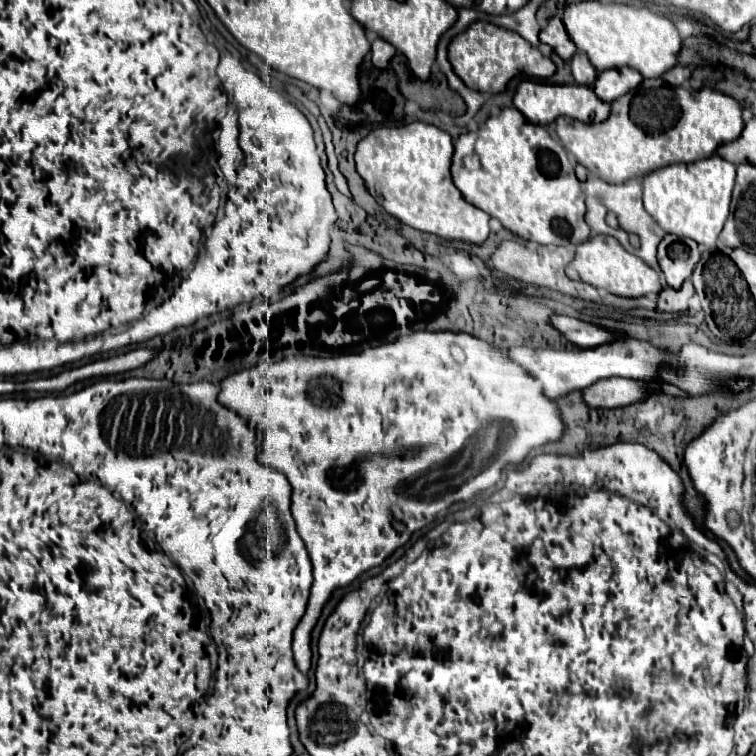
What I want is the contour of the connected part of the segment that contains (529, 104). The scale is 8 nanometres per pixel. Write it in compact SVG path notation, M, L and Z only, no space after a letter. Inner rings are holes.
M524 80L516 94L514 94L514 106L532 122L540 126L548 126L556 122L558 116L570 116L580 122L602 122L610 114L610 104L598 100L594 96L594 90L590 86L580 86L580 84L548 84L548 82L534 82L534 80Z

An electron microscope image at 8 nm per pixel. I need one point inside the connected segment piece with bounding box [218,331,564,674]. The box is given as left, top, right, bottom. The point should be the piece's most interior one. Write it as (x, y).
(377, 443)

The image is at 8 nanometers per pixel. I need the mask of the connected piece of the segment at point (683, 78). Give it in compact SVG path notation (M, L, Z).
M674 66L670 72L666 72L662 78L670 84L670 86L684 86L690 80L690 68L684 66Z

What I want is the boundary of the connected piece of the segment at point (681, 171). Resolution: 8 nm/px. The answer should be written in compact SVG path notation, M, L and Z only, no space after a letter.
M710 156L692 164L672 164L650 172L644 186L644 208L658 226L676 236L686 236L698 244L714 244L728 218L736 166L720 156Z

